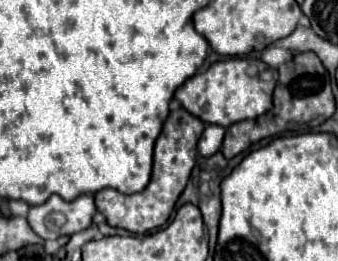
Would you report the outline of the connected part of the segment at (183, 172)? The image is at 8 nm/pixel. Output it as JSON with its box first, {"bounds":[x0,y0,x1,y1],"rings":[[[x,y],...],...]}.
{"bounds":[94,107,204,233],"rings":[[[174,107],[168,115],[168,119],[164,121],[162,133],[156,139],[156,147],[154,147],[154,169],[152,169],[152,179],[148,183],[148,187],[140,193],[132,193],[132,195],[124,195],[116,189],[102,189],[94,195],[96,199],[96,207],[100,213],[106,215],[108,225],[112,227],[122,227],[128,229],[132,233],[148,233],[152,229],[158,229],[162,225],[166,225],[170,213],[174,211],[174,205],[180,197],[180,193],[184,191],[190,173],[196,165],[196,155],[198,155],[198,139],[204,131],[204,123],[188,113],[184,107]]]}

